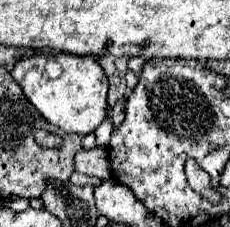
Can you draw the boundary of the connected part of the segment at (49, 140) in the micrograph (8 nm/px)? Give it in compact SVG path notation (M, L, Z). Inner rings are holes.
M40 130L40 132L36 132L36 142L38 142L40 146L50 148L50 146L54 146L54 144L62 144L62 138L60 138L58 134L52 134L52 132L46 132L46 130Z

